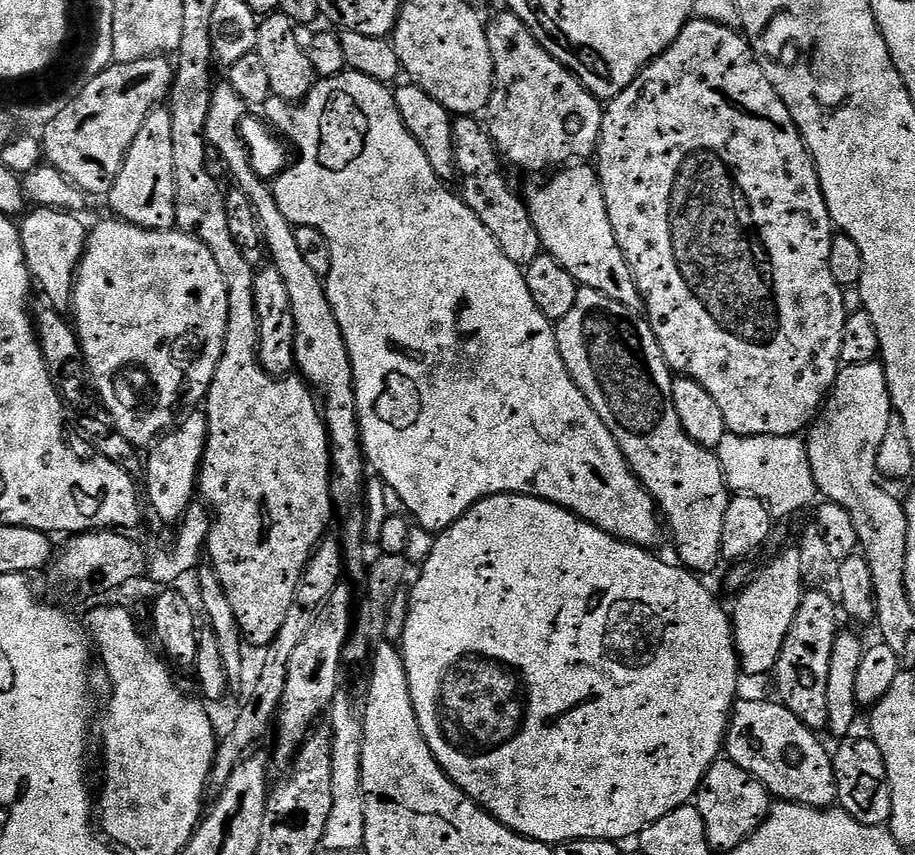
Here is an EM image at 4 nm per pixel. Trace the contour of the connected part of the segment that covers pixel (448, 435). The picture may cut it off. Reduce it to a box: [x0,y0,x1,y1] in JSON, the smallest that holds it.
[262,70,662,549]

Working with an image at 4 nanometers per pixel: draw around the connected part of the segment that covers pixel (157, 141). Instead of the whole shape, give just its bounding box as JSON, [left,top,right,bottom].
[106,106,176,232]

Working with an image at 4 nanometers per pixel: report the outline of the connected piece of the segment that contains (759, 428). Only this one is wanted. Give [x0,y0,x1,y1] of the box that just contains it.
[598,18,846,436]

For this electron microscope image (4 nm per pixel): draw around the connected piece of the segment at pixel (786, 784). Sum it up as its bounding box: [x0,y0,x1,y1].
[724,698,837,808]

